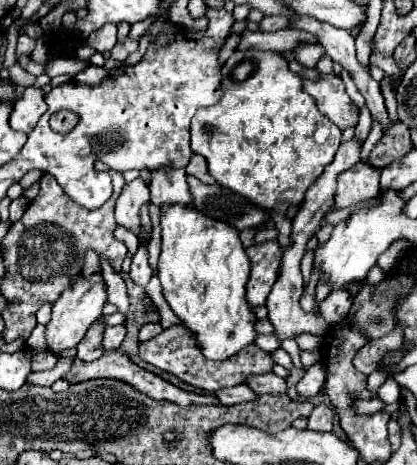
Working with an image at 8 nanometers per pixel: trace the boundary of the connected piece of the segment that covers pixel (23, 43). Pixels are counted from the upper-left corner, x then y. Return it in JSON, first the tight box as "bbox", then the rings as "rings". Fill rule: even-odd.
{"bbox":[16,34,36,56],"rings":[[[22,34],[22,36],[18,38],[16,54],[18,54],[18,56],[20,56],[20,54],[30,54],[30,52],[34,50],[34,46],[36,46],[36,40],[34,40],[34,38],[30,38],[28,34]]]}

